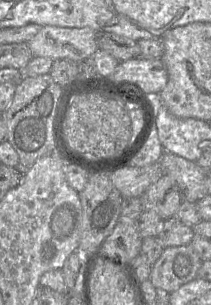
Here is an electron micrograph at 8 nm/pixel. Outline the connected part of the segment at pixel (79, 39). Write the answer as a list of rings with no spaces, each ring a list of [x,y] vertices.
[[[46,25],[42,26],[27,44],[33,57],[81,62],[98,50],[97,35],[98,32],[90,27],[71,28]]]

